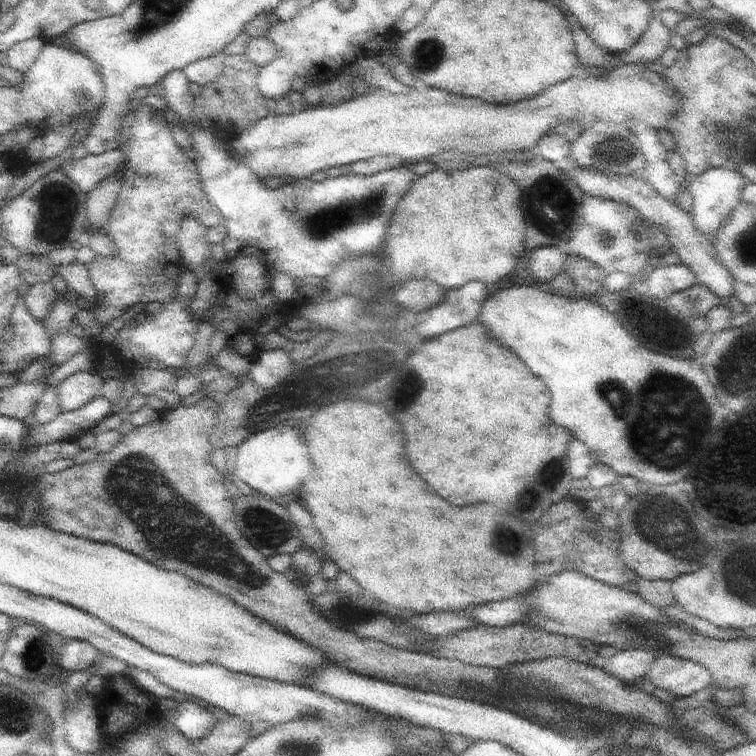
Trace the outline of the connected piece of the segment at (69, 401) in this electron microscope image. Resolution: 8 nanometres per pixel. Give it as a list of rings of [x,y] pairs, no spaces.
[[[77,371],[61,382],[56,391],[61,412],[70,412],[86,406],[97,396],[106,379],[92,371]]]

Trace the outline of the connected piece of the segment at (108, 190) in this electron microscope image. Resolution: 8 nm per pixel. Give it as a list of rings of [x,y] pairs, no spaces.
[[[120,172],[105,178],[92,192],[87,194],[87,224],[84,230],[84,237],[88,236],[86,229],[99,229],[100,231],[106,232],[107,222],[110,220],[111,212],[115,207],[115,202],[118,200],[121,184]]]

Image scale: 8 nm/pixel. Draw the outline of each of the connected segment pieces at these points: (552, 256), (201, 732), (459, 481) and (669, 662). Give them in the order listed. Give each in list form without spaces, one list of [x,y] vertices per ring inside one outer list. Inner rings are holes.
[[[541,246],[533,250],[529,259],[530,281],[551,282],[565,271],[568,255],[555,246]]]
[[[186,700],[186,702],[180,703],[177,711],[175,725],[193,743],[202,740],[216,726],[216,717],[196,702]]]
[[[478,320],[470,326],[463,326],[456,330],[442,333],[440,336],[427,339],[412,350],[408,362],[402,364],[396,380],[394,380],[394,388],[392,394],[385,402],[390,412],[394,412],[398,416],[398,422],[406,434],[406,448],[408,448],[408,458],[410,464],[416,468],[416,472],[446,500],[454,502],[454,506],[466,506],[466,504],[480,504],[480,502],[490,502],[498,508],[498,512],[508,514],[518,514],[518,518],[529,523],[532,527],[534,523],[546,514],[547,510],[557,502],[568,496],[568,491],[572,487],[573,477],[567,469],[566,455],[570,446],[570,442],[574,438],[570,434],[570,430],[564,430],[560,426],[556,426],[550,416],[548,416],[548,406],[550,406],[550,392],[546,390],[546,384],[532,374],[524,362],[510,350],[507,346],[502,346],[494,333]]]
[[[658,652],[646,677],[657,687],[676,697],[690,696],[707,686],[715,685],[710,671],[690,659],[675,657],[669,652]]]

